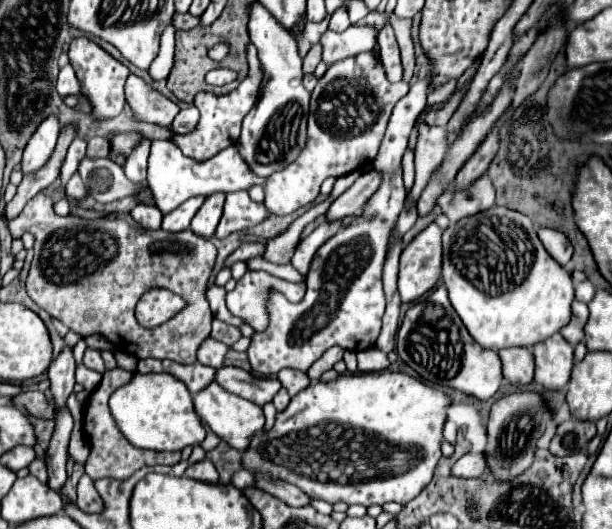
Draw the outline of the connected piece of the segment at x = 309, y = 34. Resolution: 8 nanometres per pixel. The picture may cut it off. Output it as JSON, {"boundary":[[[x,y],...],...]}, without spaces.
{"boundary":[[[328,17],[326,21],[322,21],[322,23],[310,23],[310,21],[306,23],[306,27],[304,27],[304,35],[302,35],[302,37],[296,37],[298,51],[300,51],[302,57],[310,51],[312,45],[318,43],[318,37],[328,29],[328,21],[330,21],[330,17]]]}

